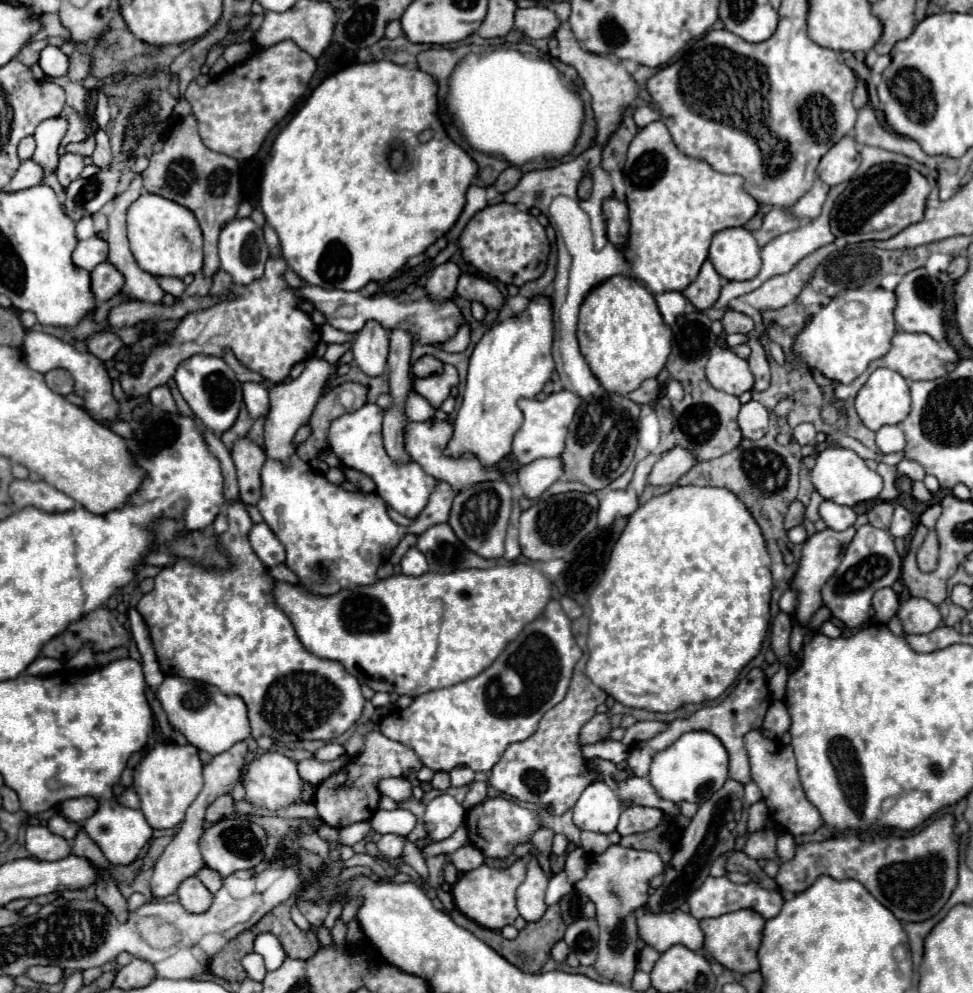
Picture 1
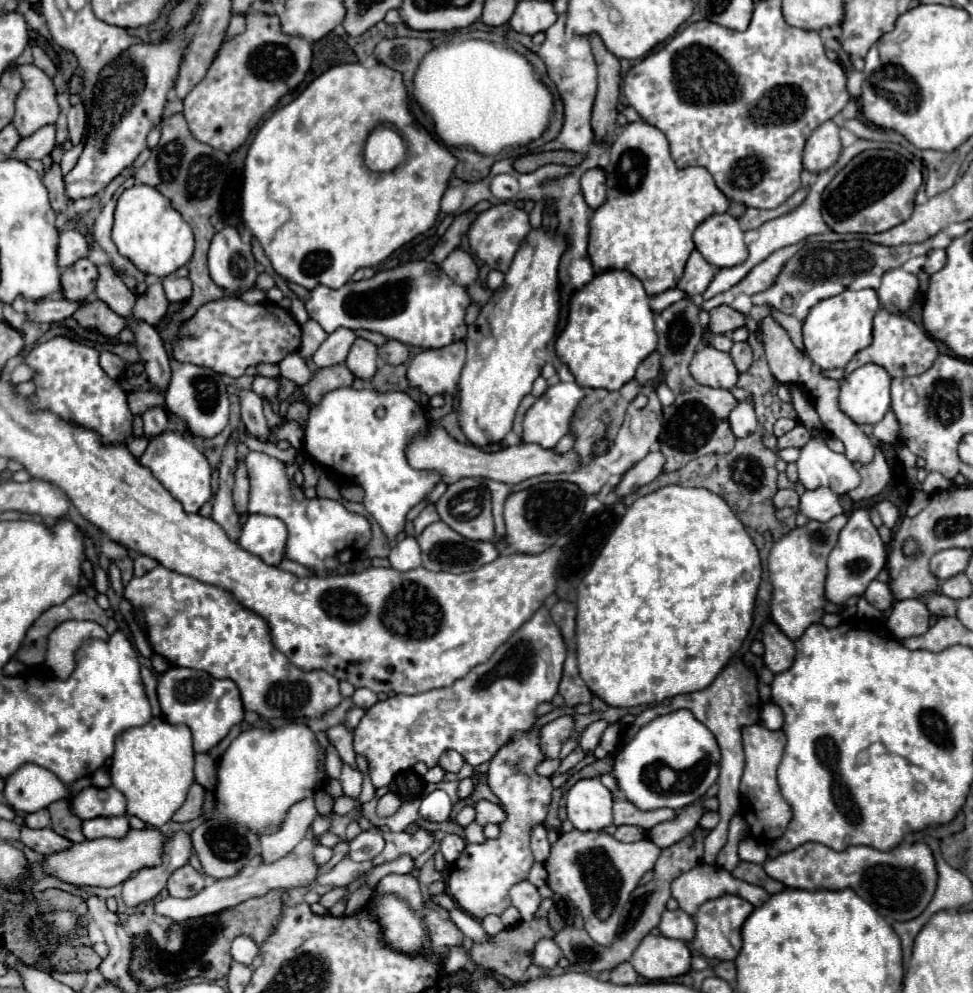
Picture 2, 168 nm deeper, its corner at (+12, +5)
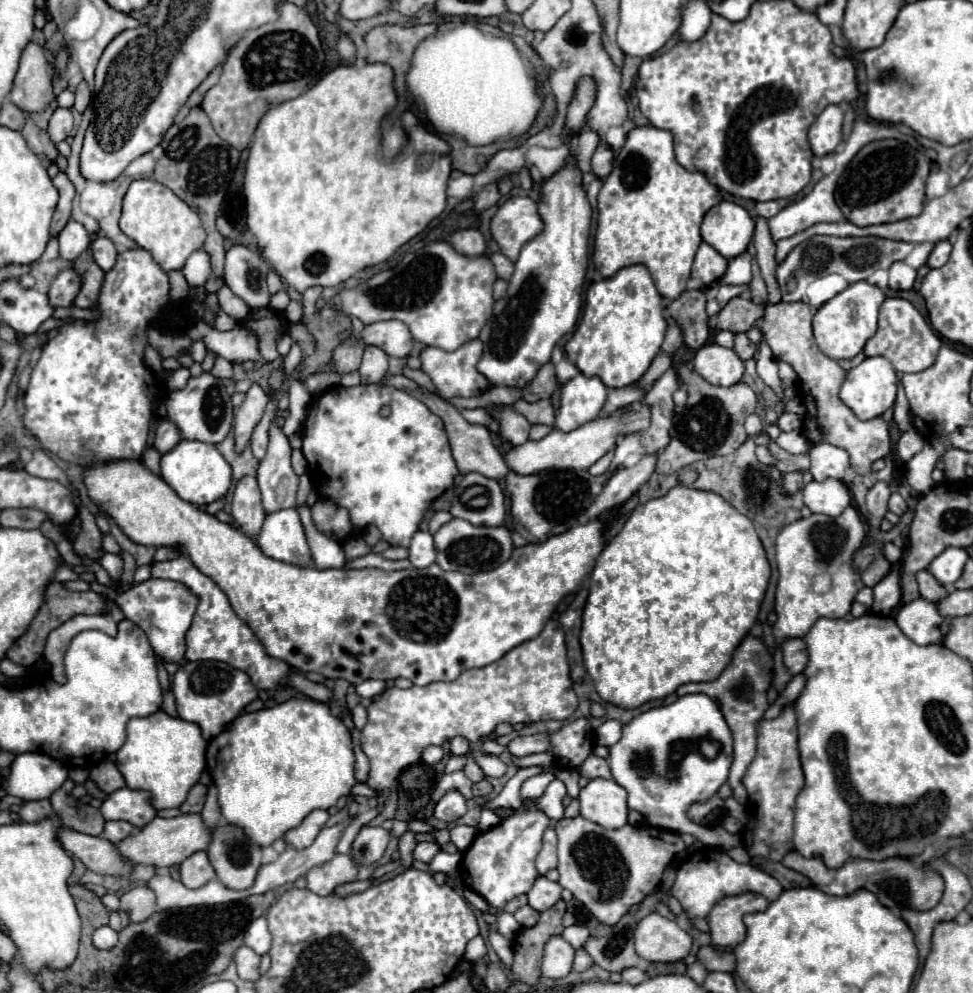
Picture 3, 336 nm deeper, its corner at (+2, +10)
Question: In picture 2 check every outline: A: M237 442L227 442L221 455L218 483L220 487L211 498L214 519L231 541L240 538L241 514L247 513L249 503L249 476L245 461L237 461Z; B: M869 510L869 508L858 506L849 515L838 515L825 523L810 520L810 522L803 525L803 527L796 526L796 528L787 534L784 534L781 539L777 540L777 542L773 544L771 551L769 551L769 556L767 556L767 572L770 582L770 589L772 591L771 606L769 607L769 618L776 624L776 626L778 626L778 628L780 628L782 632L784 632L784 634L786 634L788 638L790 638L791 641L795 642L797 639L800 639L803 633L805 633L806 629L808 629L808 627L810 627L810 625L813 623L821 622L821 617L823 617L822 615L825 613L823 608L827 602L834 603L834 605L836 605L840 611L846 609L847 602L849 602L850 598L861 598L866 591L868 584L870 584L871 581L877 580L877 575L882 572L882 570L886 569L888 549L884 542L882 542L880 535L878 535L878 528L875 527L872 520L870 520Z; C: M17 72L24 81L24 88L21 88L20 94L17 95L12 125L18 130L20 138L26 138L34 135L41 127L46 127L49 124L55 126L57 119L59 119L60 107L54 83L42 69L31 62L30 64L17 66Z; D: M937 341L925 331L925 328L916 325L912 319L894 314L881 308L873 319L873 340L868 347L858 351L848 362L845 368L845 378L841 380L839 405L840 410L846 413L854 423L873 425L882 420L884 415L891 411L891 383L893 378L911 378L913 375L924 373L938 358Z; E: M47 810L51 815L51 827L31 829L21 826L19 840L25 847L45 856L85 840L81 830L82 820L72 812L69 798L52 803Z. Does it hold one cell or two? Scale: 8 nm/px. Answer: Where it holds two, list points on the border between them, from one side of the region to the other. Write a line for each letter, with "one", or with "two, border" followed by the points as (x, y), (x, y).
A: two, border (237, 461), (233, 471), (232, 499), (235, 509), (240, 514)
B: two, border (848, 515), (826, 560), (823, 595), (827, 601)
C: one
D: two, border (845, 376), (862, 364), (874, 362), (879, 364), (892, 378)
E: two, border (50, 828), (62, 835), (73, 842)

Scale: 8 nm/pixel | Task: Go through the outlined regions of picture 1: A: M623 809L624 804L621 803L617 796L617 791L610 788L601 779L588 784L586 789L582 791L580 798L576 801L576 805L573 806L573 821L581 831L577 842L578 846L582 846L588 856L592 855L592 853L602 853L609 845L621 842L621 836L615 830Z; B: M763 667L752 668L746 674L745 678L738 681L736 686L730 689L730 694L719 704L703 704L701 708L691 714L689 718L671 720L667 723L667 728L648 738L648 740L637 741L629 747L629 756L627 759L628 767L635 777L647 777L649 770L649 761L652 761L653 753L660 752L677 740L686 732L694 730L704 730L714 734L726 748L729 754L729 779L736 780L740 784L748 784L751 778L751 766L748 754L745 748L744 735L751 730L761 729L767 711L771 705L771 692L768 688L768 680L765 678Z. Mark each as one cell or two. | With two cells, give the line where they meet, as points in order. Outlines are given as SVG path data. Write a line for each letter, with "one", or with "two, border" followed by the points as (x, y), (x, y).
A: two, border (581, 831), (598, 832), (614, 832)
B: one

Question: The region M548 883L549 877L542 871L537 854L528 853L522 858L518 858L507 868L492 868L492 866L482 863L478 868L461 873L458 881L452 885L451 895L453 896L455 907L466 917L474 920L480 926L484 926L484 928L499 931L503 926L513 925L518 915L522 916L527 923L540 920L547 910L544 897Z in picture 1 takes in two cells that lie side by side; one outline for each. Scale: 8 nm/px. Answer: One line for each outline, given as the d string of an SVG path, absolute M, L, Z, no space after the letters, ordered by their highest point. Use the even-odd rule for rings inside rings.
M528 853L507 868L492 868L482 863L478 868L461 873L458 881L452 885L451 895L455 907L466 917L490 930L499 931L503 926L513 925L519 915L515 900L516 890L525 880L528 864L535 858L537 854Z
M538 858L533 859L527 866L524 882L515 894L518 913L527 923L537 922L546 913L544 897L548 883L549 877L542 871Z

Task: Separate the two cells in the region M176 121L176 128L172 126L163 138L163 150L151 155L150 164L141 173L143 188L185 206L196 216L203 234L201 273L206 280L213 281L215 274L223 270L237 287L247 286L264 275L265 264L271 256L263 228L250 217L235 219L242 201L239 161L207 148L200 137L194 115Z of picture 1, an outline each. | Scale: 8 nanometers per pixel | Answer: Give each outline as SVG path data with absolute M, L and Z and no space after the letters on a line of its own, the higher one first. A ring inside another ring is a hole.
M192 114L185 116L185 118L178 118L176 128L170 128L168 134L163 138L163 150L153 153L149 160L150 164L144 172L141 173L141 180L143 181L143 188L151 194L158 194L176 204L185 206L192 211L197 218L201 232L203 234L203 268L201 273L204 278L213 281L215 274L220 271L220 259L218 256L218 239L223 226L235 219L236 212L242 201L241 198L241 180L239 177L239 161L213 152L211 148L207 148L199 134L198 122L196 117Z
M250 217L232 219L223 226L218 239L218 256L220 270L229 275L229 279L237 287L244 287L254 280L260 279L265 272L265 264L271 258L267 243L264 240L263 228L258 226Z

